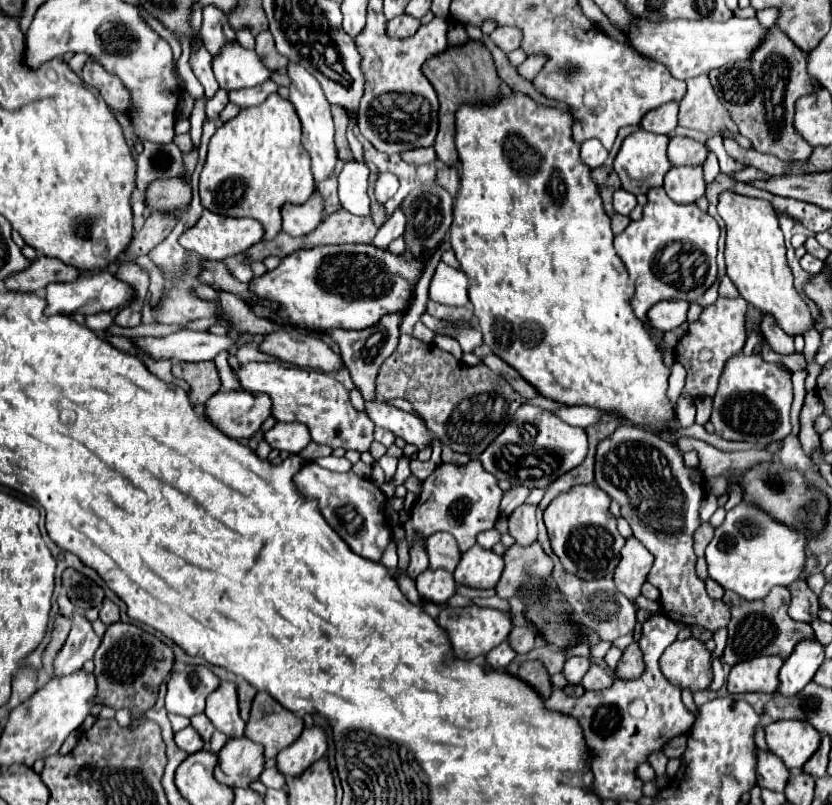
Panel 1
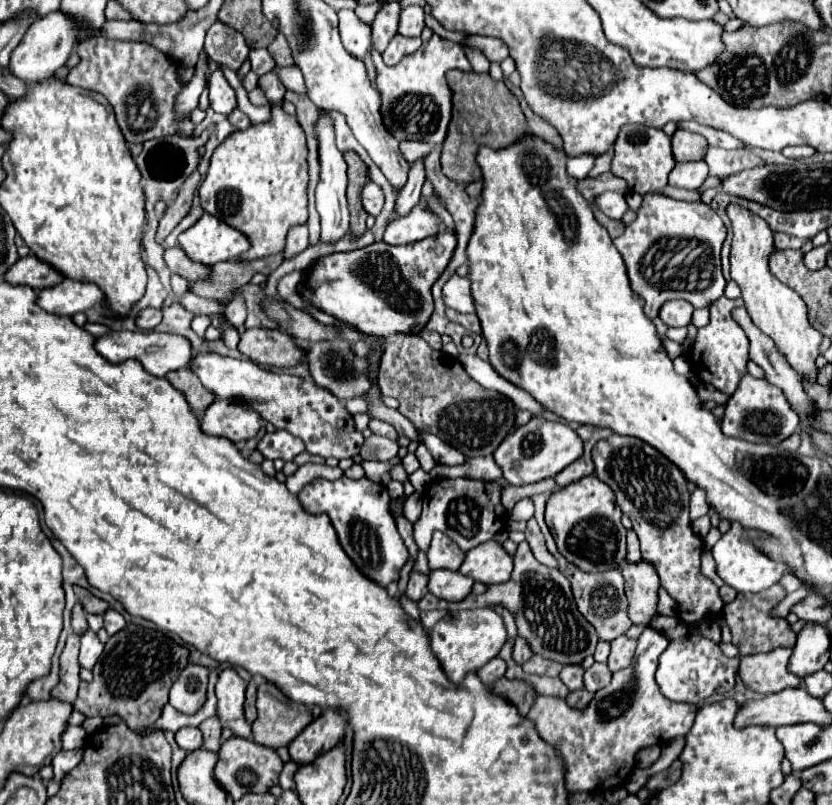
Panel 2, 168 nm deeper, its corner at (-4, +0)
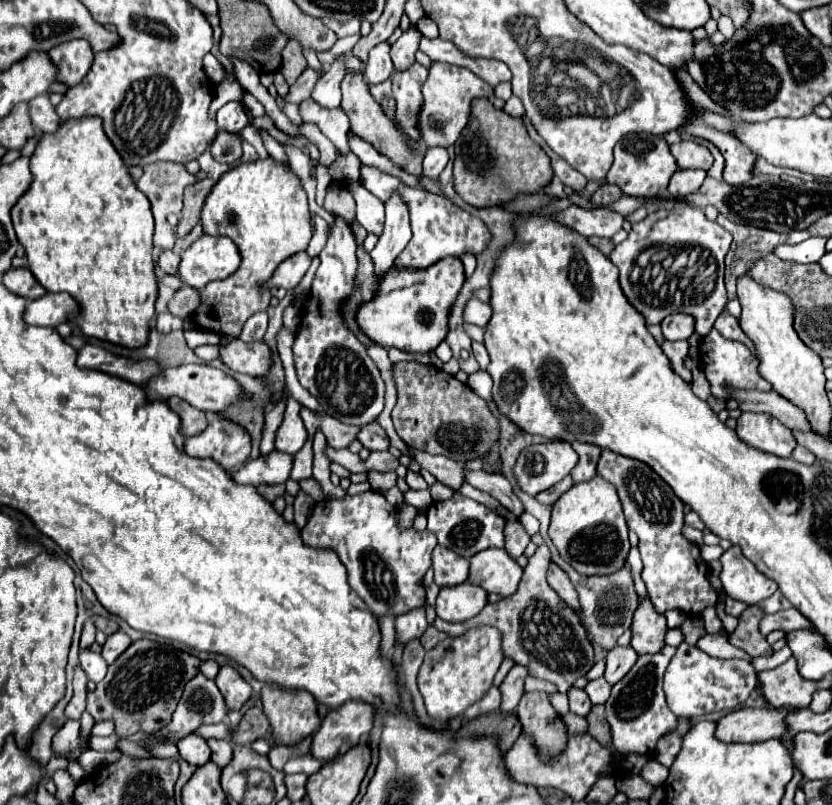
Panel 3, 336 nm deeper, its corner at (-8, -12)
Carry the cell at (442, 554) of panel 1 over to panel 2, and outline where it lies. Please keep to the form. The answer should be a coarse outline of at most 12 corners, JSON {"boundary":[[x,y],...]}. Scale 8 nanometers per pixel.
{"boundary":[[435,531],[427,557],[431,571],[457,571],[465,553]]}

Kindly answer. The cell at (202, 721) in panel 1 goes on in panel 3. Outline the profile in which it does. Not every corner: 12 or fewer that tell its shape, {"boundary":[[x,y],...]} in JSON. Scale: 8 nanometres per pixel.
{"boundary":[[207,739],[211,761],[225,767],[233,757],[229,739]]}

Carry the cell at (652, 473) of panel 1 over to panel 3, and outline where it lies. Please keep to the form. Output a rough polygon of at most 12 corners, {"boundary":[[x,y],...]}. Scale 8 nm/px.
{"boundary":[[601,453],[659,613],[717,603],[683,501],[647,463]]}

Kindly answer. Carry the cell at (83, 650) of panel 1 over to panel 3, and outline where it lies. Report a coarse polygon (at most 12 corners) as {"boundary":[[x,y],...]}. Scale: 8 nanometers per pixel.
{"boundary":[[83,649],[81,669],[93,683],[107,673],[107,663],[99,653]]}

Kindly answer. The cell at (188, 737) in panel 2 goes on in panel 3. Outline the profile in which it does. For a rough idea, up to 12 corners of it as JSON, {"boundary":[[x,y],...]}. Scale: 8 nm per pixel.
{"boundary":[[187,735],[177,743],[181,759],[203,765],[211,755],[199,735]]}

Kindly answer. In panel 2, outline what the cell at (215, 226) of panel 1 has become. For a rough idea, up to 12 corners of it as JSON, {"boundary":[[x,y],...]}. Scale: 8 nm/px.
{"boundary":[[203,217],[179,235],[191,261],[207,267],[249,249],[225,221]]}

